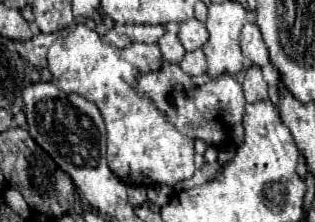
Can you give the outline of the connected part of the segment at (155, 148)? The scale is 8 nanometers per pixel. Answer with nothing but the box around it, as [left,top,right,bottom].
[47,24,193,187]

